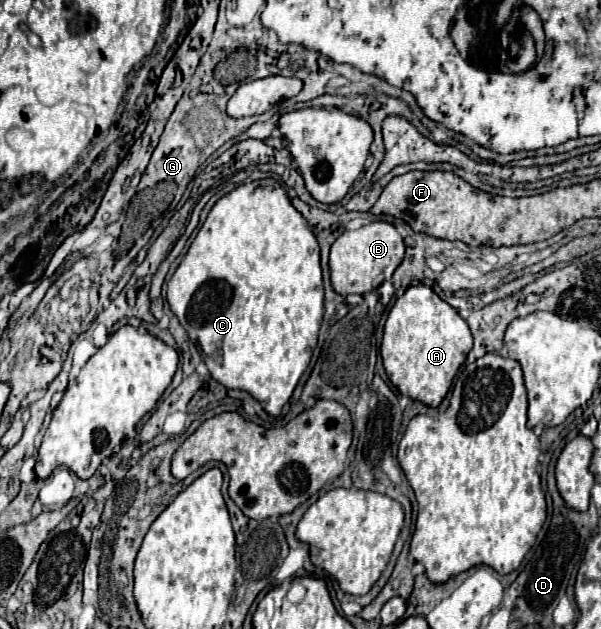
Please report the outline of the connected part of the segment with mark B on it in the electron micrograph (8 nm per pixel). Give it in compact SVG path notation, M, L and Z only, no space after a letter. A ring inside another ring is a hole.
M374 221L356 231L344 231L330 249L332 287L340 295L370 291L378 283L390 279L396 267L402 263L402 259L404 259L404 239L398 235L392 223Z

